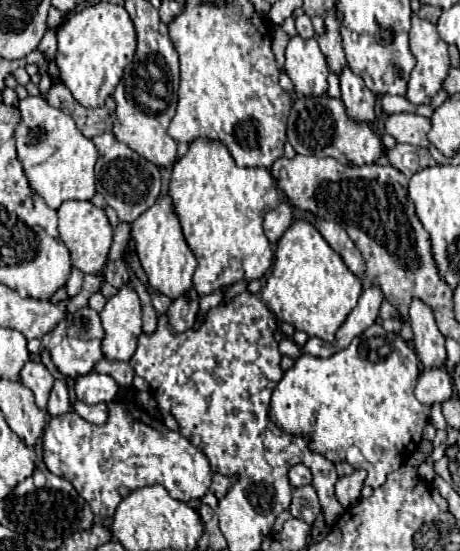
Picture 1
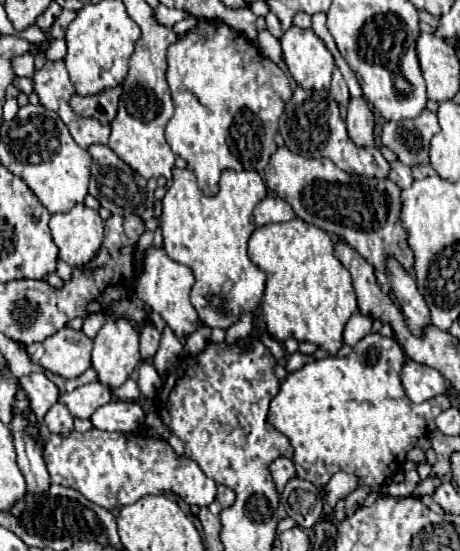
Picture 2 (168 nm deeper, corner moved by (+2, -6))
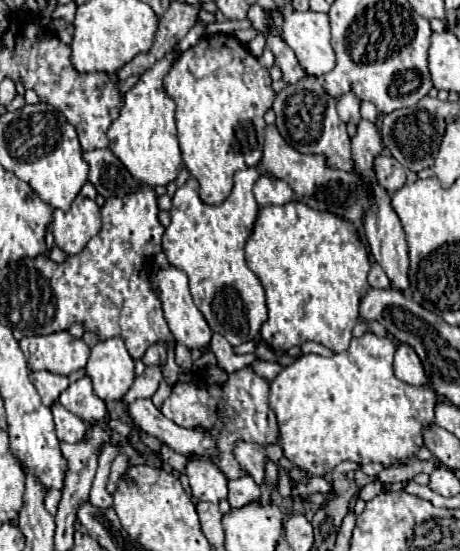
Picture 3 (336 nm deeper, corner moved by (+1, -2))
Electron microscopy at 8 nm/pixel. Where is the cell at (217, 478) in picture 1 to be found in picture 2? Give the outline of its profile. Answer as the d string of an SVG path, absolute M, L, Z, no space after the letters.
M219 486L219 490L217 490L217 502L219 502L223 508L229 508L229 506L235 502L235 492L233 492L233 488L229 488L229 486Z

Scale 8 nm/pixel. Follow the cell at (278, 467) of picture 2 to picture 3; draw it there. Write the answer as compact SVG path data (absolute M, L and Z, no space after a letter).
M238 442L234 448L234 456L242 464L242 468L254 478L256 484L264 482L264 472L266 472L264 468L266 468L266 460L268 460L268 452L264 446Z

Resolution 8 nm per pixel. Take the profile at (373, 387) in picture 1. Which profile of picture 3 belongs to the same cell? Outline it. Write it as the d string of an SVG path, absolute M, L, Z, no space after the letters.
M366 332L360 338L352 338L348 350L342 354L332 354L328 358L302 354L294 364L286 366L274 382L270 382L268 406L278 418L284 456L296 468L308 476L326 476L344 460L356 464L380 462L390 466L398 458L412 458L416 454L422 446L424 428L434 424L434 408L440 404L440 398L430 386L414 388L402 384L392 372L394 352L396 344L388 336L380 338L374 332Z

